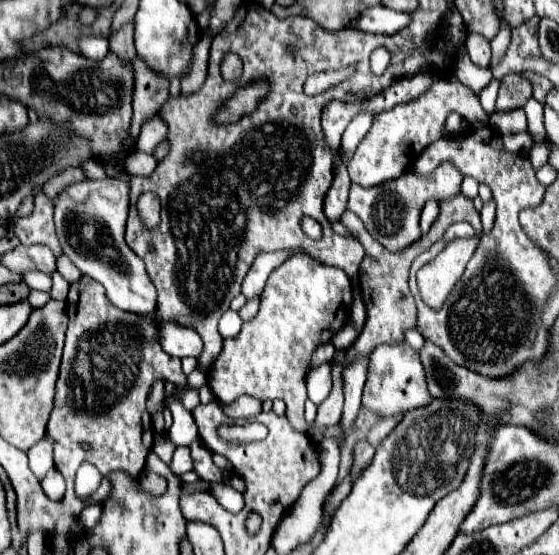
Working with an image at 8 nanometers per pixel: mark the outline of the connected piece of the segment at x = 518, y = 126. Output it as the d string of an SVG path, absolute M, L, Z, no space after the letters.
M522 108L510 112L494 112L490 116L490 128L494 128L500 134L526 132L526 114Z

